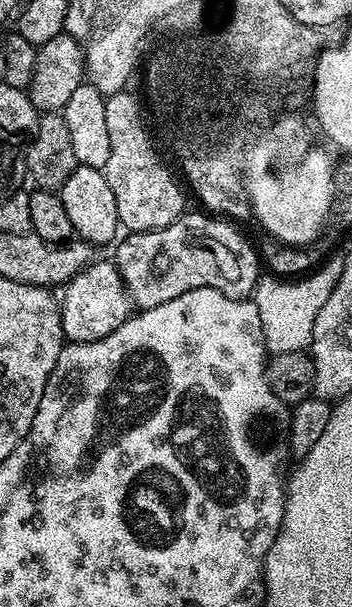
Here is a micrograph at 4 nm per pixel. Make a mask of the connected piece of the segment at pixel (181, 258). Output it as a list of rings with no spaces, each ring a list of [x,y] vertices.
[[[203,211],[191,212],[178,217],[170,226],[153,232],[128,232],[125,240],[121,239],[115,245],[115,248],[117,247],[114,253],[116,268],[124,279],[129,300],[137,309],[162,306],[162,302],[170,302],[190,290],[199,288],[216,288],[222,294],[235,300],[243,300],[253,295],[262,272],[260,272],[260,264],[256,261],[256,252],[252,249],[251,242],[232,225],[235,223],[227,219],[217,218]]]

